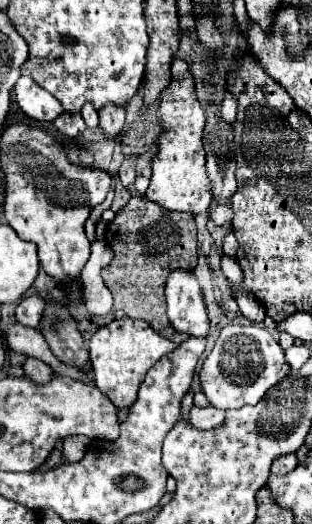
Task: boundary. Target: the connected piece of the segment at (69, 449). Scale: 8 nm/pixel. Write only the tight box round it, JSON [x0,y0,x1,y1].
[63,435,89,463]

